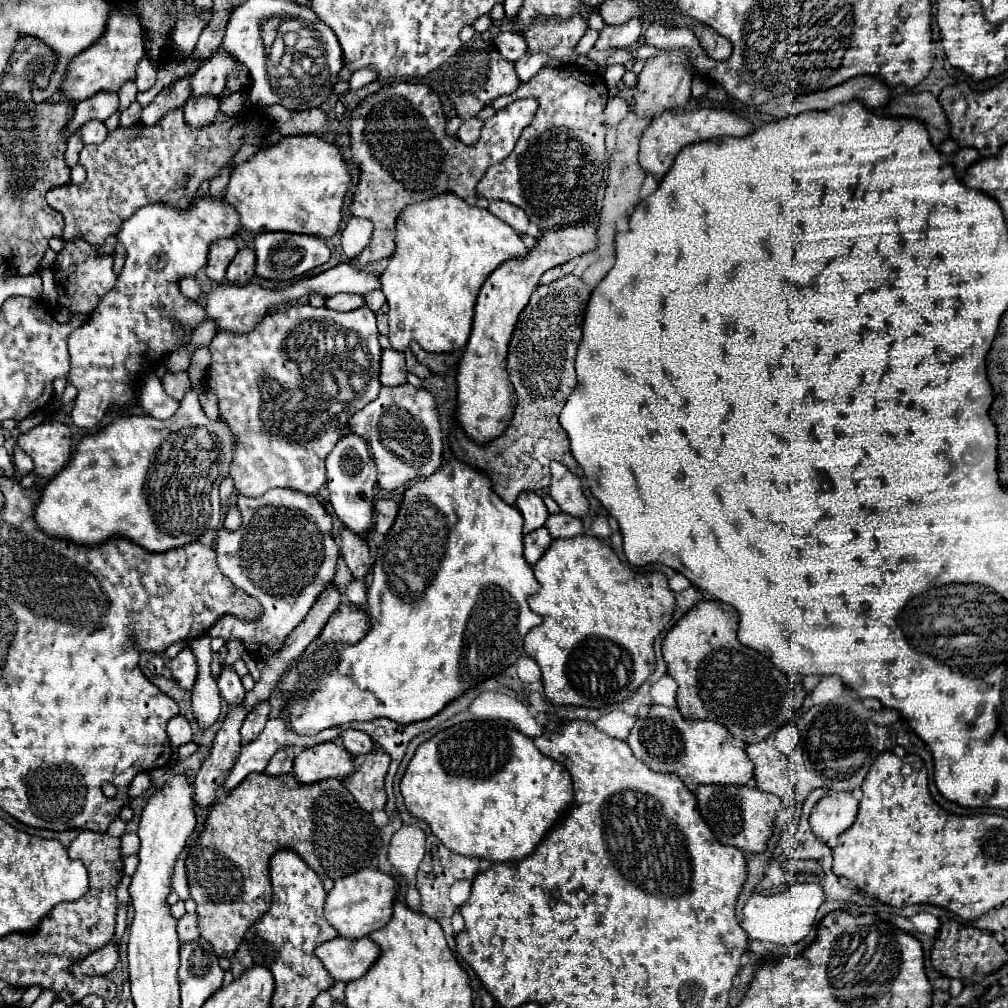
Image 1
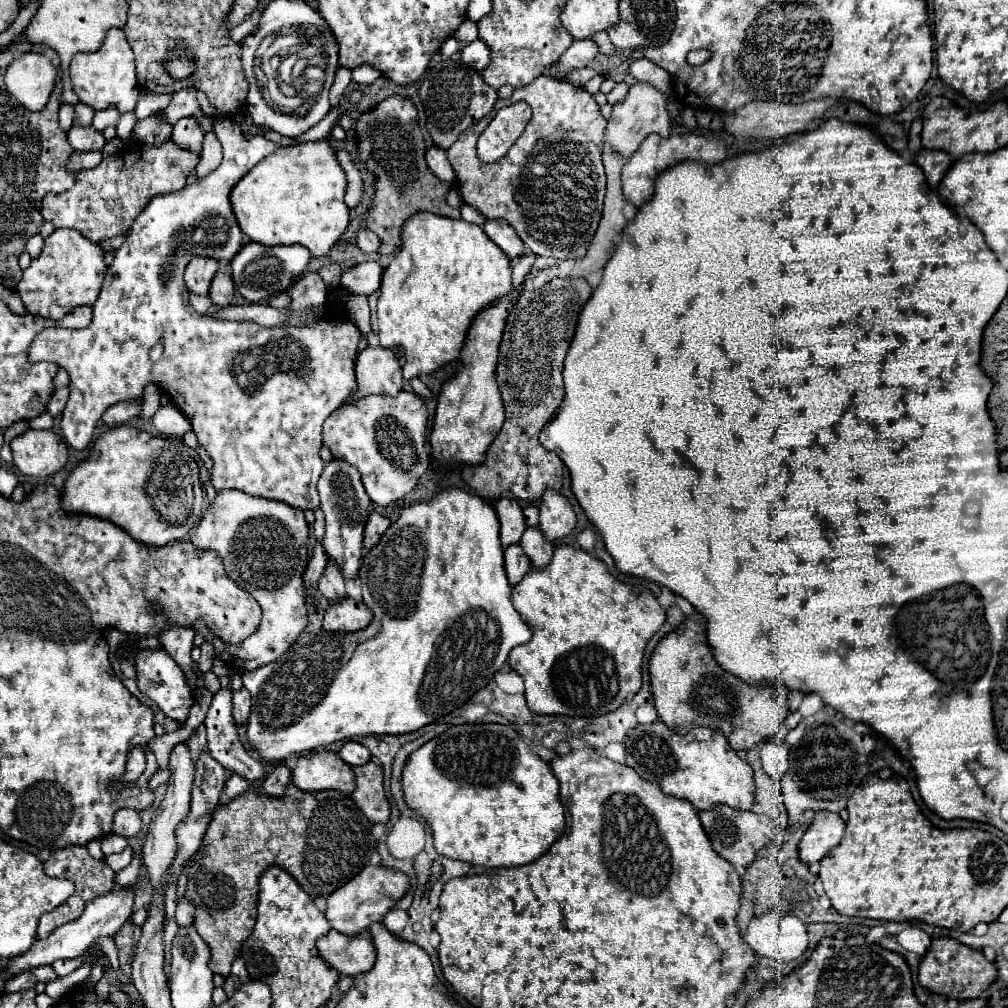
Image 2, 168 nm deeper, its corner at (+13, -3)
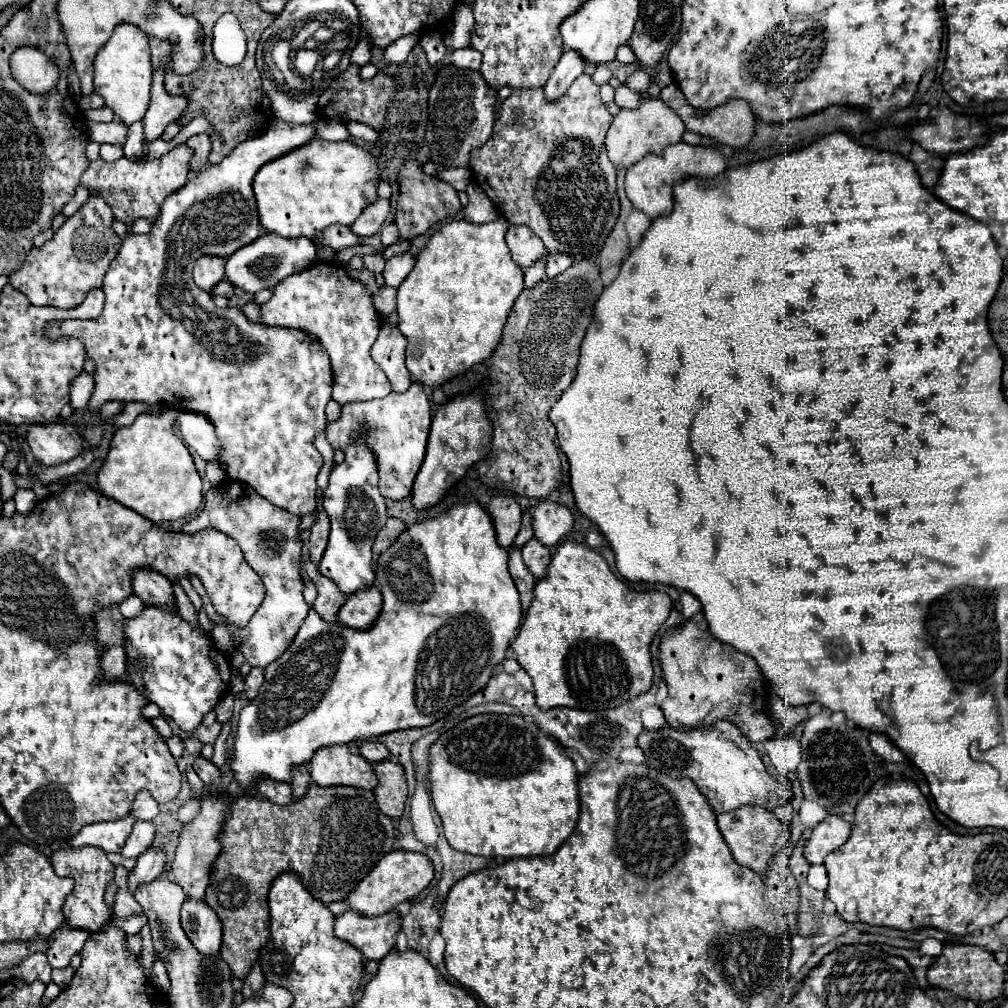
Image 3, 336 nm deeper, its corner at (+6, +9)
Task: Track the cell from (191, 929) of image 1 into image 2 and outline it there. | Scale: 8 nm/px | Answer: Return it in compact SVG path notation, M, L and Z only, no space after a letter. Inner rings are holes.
M185 897L177 899L177 911L175 911L175 921L177 921L177 925L179 925L179 927L189 927L189 925L193 923L193 915L195 915L193 905L191 905Z

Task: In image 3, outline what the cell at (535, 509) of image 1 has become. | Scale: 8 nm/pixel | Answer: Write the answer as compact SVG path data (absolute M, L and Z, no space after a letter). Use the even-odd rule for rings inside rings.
M498 495L486 507L494 519L498 543L508 549L520 531L520 523L522 523L520 505L512 495Z

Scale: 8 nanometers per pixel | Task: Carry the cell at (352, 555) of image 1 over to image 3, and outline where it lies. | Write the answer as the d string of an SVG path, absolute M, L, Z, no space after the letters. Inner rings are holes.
M304 569L308 573L308 577L312 579L312 583L318 589L318 599L314 601L314 609L320 613L320 617L328 623L336 621L336 613L340 611L340 607L344 605L344 601L348 599L346 593L340 593L338 585L334 585L334 581L328 581L328 577L320 575L318 569Z

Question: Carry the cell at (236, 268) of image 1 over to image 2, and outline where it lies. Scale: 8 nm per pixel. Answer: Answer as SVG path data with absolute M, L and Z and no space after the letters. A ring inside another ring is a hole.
M219 271L211 283L211 289L209 289L209 299L213 301L213 305L219 305L219 307L227 307L231 303L235 295L235 285L231 281L231 277L225 273L225 271Z

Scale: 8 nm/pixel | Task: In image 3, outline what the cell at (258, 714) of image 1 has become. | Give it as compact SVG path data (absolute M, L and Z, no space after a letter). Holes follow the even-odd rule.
M252 667L250 673L244 677L244 695L248 701L252 701L256 695L258 695L258 689L264 681L264 669L258 669L258 667Z

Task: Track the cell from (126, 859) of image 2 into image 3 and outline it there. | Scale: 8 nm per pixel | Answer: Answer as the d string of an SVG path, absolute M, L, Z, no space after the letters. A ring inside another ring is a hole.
M136 821L120 855L128 857L128 859L136 859L138 855L142 855L152 845L154 833L156 831L154 831L154 825L150 821Z

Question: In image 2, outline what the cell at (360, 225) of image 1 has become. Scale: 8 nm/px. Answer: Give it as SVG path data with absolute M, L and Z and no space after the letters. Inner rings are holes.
M361 229L357 233L357 247L361 251L365 251L365 253L377 253L379 251L379 245L381 245L381 239L373 231Z

